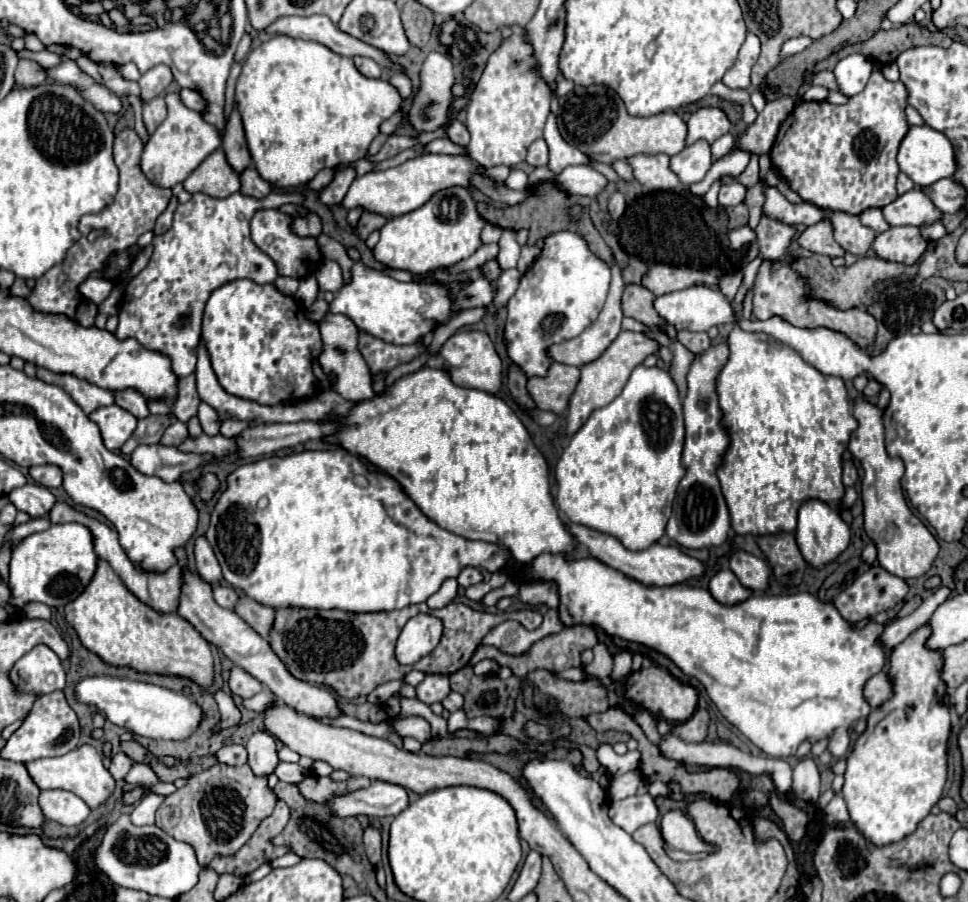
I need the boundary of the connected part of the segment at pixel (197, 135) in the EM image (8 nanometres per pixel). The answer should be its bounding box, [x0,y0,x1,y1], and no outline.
[139,93,221,189]

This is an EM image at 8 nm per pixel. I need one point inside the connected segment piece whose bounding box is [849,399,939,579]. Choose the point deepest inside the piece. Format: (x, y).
(905, 547)

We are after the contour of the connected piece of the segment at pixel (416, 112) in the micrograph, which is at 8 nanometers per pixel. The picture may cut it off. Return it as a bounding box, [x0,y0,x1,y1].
[407,53,455,131]

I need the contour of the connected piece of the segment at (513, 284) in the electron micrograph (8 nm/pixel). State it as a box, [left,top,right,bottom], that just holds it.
[493,269,521,307]

